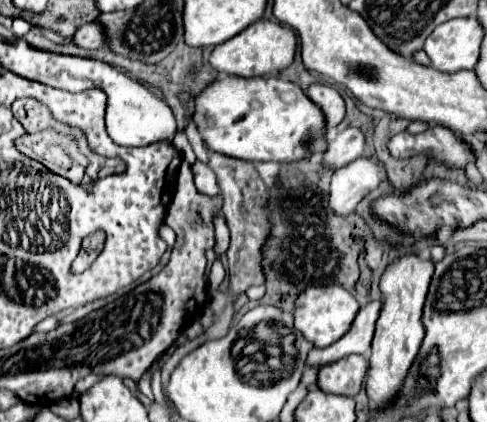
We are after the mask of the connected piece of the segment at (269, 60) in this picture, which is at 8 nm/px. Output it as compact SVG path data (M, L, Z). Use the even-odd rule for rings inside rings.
M258 20L240 34L236 34L236 38L230 38L228 42L216 46L210 52L208 62L222 74L252 78L274 74L278 70L288 68L294 60L294 52L296 52L296 36L288 26L270 20Z

